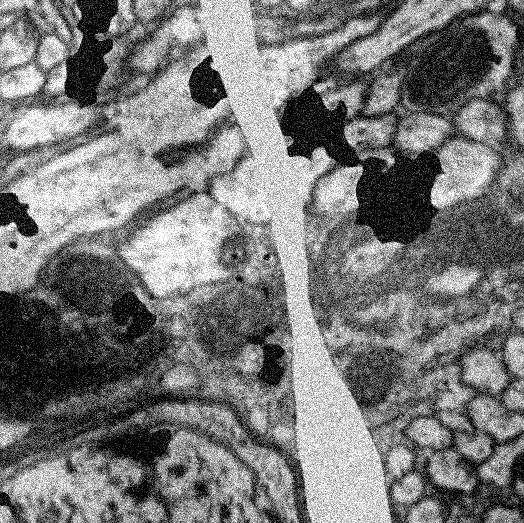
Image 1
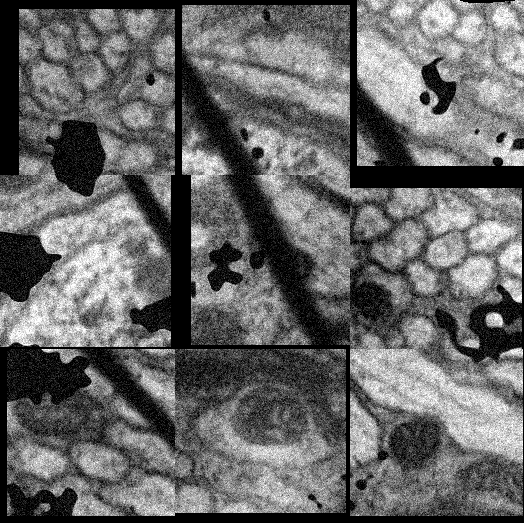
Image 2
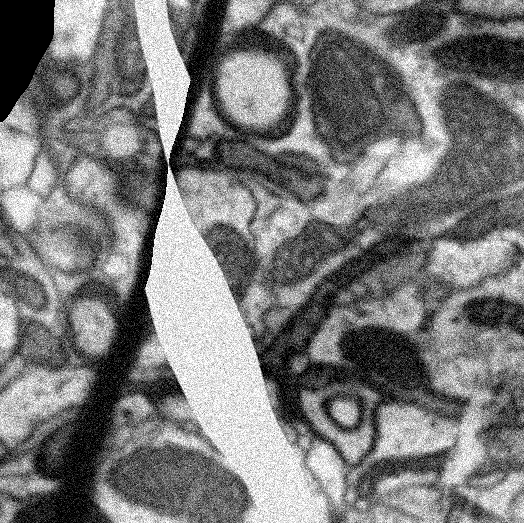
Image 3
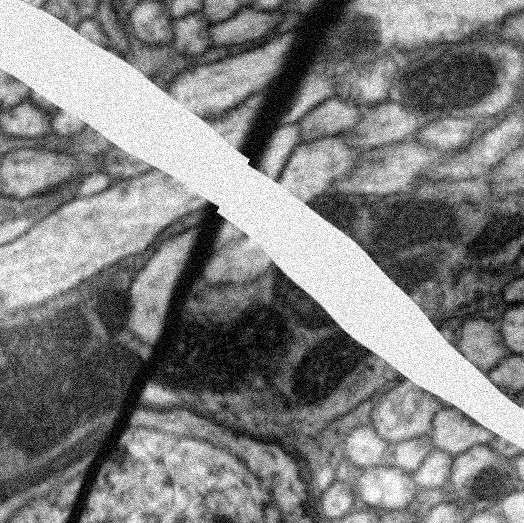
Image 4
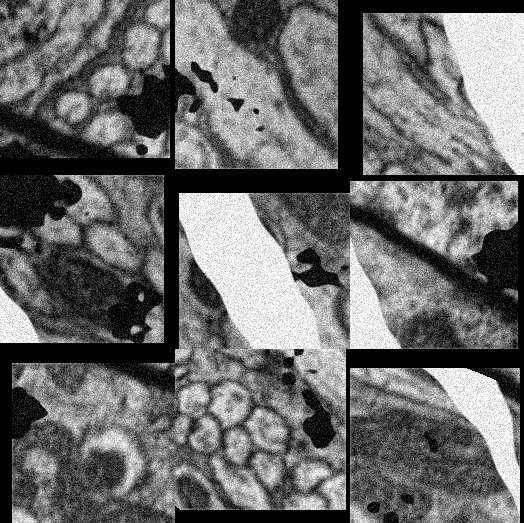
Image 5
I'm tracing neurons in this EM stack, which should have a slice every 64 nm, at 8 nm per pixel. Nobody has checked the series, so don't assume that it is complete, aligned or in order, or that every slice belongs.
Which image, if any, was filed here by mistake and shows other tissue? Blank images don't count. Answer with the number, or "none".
3

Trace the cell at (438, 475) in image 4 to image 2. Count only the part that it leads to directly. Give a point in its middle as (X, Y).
(427, 282)

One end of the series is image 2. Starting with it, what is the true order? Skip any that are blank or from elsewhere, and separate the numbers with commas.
2, 5, 1, 4

